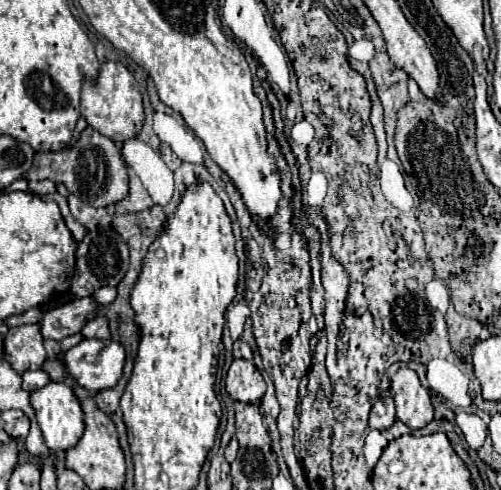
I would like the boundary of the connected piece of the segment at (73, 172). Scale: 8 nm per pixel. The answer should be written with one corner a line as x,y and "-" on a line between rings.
86,126
76,144
72,144
68,150
36,152
32,168
24,174
24,178
52,180
56,184
64,184
70,194
78,196
94,208
114,206
128,196
128,168
120,156
120,146
96,132
92,126

